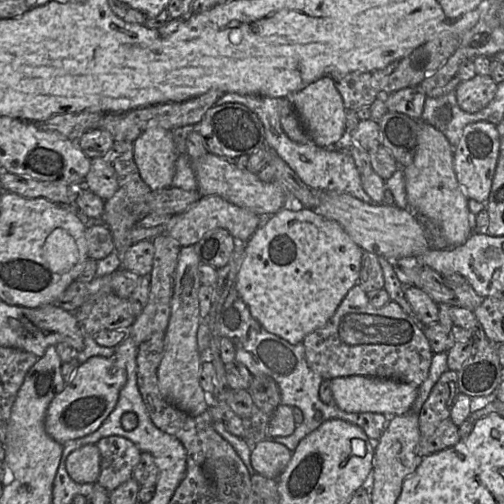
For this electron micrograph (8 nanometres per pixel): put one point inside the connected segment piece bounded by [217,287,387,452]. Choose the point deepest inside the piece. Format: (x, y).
(263, 353)

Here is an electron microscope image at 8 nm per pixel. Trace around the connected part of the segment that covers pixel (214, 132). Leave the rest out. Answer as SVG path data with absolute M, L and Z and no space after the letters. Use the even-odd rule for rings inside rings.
M238 103L214 105L197 124L198 132L204 137L208 152L227 160L242 155L251 155L265 147L265 130L259 117L249 108Z

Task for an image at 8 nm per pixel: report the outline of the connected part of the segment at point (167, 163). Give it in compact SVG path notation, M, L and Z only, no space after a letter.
M148 126L134 141L133 151L140 176L152 191L171 187L176 171L172 131Z

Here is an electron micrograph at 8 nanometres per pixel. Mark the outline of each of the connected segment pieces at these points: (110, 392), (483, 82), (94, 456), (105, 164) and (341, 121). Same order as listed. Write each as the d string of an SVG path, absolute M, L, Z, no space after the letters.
M93 356L81 363L70 382L57 394L46 412L45 431L64 445L69 440L86 436L99 428L115 408L121 388L127 381L127 372L113 357Z
M477 74L470 80L461 81L456 88L458 106L467 113L477 113L493 100L497 88L491 75Z
M87 444L68 455L66 470L77 483L94 484L100 473L100 452L96 444Z
M104 158L91 159L83 187L101 197L104 201L110 199L118 189L118 180L113 166Z
M322 77L290 96L292 106L310 140L321 148L336 146L345 132L346 108L333 79Z

